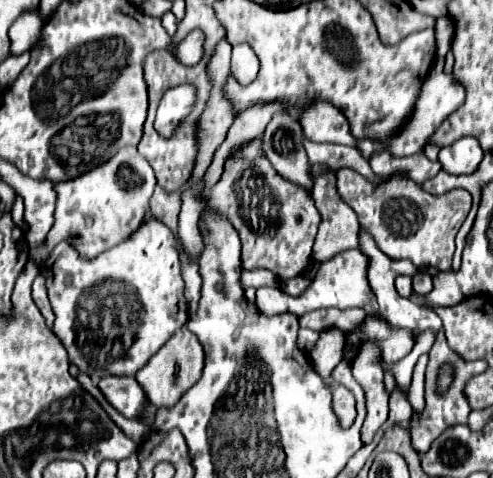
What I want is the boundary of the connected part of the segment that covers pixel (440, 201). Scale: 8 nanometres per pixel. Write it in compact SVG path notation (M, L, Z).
M349 168L337 172L337 192L355 210L359 224L369 230L383 254L393 260L411 260L417 268L435 264L441 272L451 270L455 234L471 210L469 192L457 188L443 196L433 196L417 184L397 184L397 178L381 186L369 186L361 174Z

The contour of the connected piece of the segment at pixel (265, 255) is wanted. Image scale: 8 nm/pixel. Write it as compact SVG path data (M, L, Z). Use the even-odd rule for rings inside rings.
M259 140L251 142L229 158L221 180L211 188L209 204L225 212L241 238L241 266L267 268L279 280L289 280L305 274L311 264L311 248L317 234L317 208L309 194L301 194L291 182L285 182L257 150ZM229 168L229 170L227 170ZM261 196L261 198L259 198ZM309 228L309 232L307 232Z

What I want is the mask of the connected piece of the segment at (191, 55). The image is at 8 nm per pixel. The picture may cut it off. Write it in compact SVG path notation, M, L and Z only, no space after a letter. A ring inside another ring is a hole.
M193 30L180 43L180 62L185 66L193 66L201 60L205 36L201 30Z

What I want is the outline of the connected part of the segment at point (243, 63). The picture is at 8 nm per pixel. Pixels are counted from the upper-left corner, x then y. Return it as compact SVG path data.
M239 44L233 46L233 60L231 60L231 68L235 72L235 78L239 80L239 84L251 84L257 74L259 74L259 58L257 54L251 50L249 44Z

